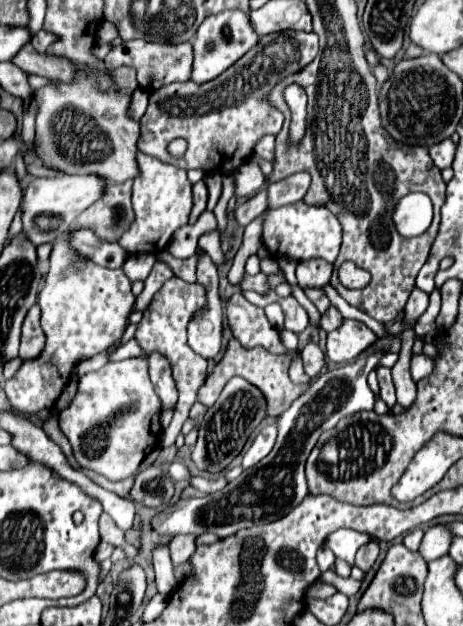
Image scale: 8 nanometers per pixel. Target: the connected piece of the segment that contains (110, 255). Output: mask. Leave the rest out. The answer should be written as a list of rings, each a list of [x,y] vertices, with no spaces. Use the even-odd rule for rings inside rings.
[[[87,228],[75,230],[71,234],[71,246],[75,250],[79,250],[81,254],[89,256],[95,264],[105,266],[105,268],[121,268],[125,264],[125,260],[129,258],[129,252],[123,250],[119,244],[101,240]]]

